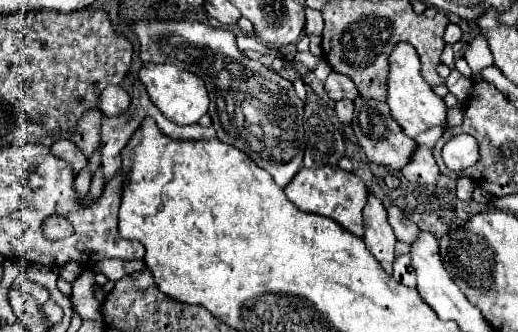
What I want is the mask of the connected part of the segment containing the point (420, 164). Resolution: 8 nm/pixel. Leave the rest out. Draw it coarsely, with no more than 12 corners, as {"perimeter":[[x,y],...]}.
{"perimeter":[[417,144],[401,168],[409,182],[435,186],[439,168],[431,150]]}

